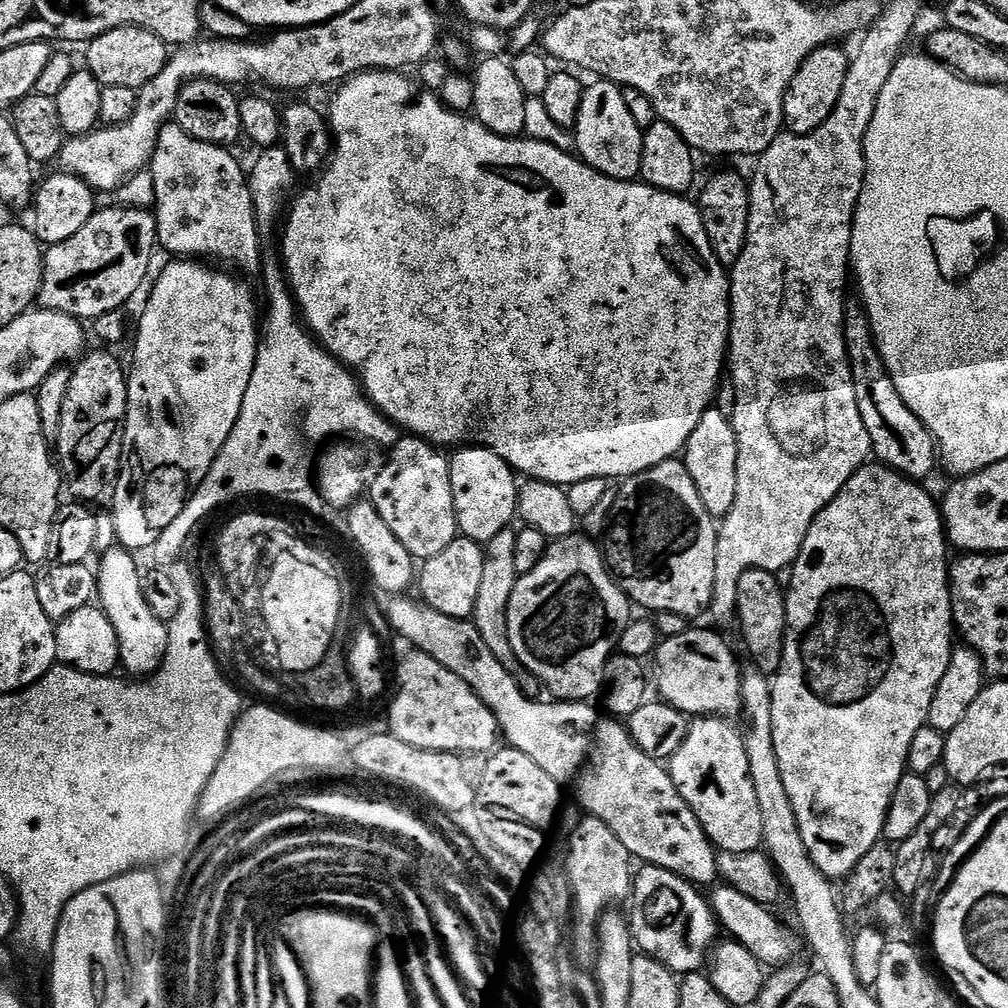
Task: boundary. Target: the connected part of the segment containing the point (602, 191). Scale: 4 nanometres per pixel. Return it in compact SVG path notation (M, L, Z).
M369 70L369 71L366 71L366 72L359 72L359 73L358 73L358 75L356 75L356 76L349 76L349 77L348 77L348 79L347 79L347 80L345 80L345 81L343 81L343 83L341 83L341 84L340 84L340 85L339 85L339 87L337 87L337 88L336 88L336 89L335 89L335 92L336 92L336 91L337 91L337 92L336 92L336 97L334 97L334 98L333 98L333 100L332 100L332 116L331 116L331 114L330 114L330 127L331 127L331 135L332 135L332 136L333 136L333 137L334 137L334 151L333 151L333 152L332 152L332 153L331 153L331 157L330 157L330 159L329 159L329 160L328 160L328 161L327 161L327 164L326 164L326 167L325 167L325 168L324 168L324 169L323 169L323 171L321 171L321 172L320 172L320 173L319 173L319 176L318 176L318 179L320 179L320 181L318 181L318 182L317 182L317 184L312 184L312 185L310 185L310 186L309 186L309 188L308 188L308 189L306 189L306 190L305 190L305 192L300 192L300 191L297 191L297 192L296 192L296 193L295 193L295 196L294 196L294 199L293 199L293 200L292 200L292 201L291 201L291 204L290 204L290 207L289 207L289 208L288 208L288 209L287 209L287 212L286 212L286 219L285 219L285 220L284 220L284 221L283 221L283 224L282 224L282 235L281 235L281 236L280 236L280 237L279 237L279 240L280 240L280 239L281 239L281 240L280 240L280 249L278 249L278 252L279 252L279 255L280 255L280 256L281 256L281 257L282 257L282 267L283 267L283 269L284 269L284 271L285 271L285 273L286 273L286 275L287 275L287 277L288 277L288 287L289 287L289 288L291 288L291 290L292 290L292 294L293 294L293 297L294 297L294 299L295 299L295 301L296 301L296 307L297 307L297 309L298 309L298 312L299 312L299 315L300 315L300 316L301 316L301 317L302 317L302 320L303 320L303 323L304 323L304 324L305 324L305 325L306 325L306 328L307 328L307 331L309 331L309 332L311 332L311 333L312 333L312 335L313 335L313 337L315 337L315 339L316 339L316 340L317 340L317 341L319 341L319 343L320 343L320 344L321 344L321 345L323 345L323 347L325 347L325 348L327 348L327 349L328 349L328 351L329 351L329 352L331 352L331 353L332 353L332 355L333 355L333 356L335 356L335 357L336 357L336 359L337 359L337 360L339 360L339 361L341 361L341 362L343 362L343 363L344 363L344 364L345 364L345 365L347 365L347 367L348 367L348 368L349 368L349 369L351 369L351 371L352 371L352 372L353 372L353 373L355 373L355 375L356 375L356 376L357 376L357 377L358 377L358 379L359 379L359 381L360 381L360 383L361 383L361 385L362 385L362 387L363 387L363 390L364 390L364 393L365 393L365 395L366 395L366 396L367 396L367 397L368 397L368 399L369 399L369 400L371 400L371 401L372 401L372 403L373 403L373 404L375 404L375 406L376 406L376 408L377 408L377 409L379 409L379 411L380 411L380 412L383 412L383 413L384 413L384 415L385 415L385 416L387 416L387 417L388 417L388 419L389 419L389 420L391 420L391 421L392 421L392 423L393 423L393 424L395 424L395 425L397 425L397 426L399 426L399 427L400 427L400 428L401 428L401 429L404 429L404 430L407 430L407 428L409 428L409 430L407 430L407 431L408 431L408 432L409 432L409 433L411 433L411 435L412 435L412 436L413 436L413 437L419 437L419 438L420 438L420 439L422 439L422 440L427 440L427 441L429 441L429 442L431 442L431 443L432 443L432 444L434 444L434 445L436 445L436 446L443 446L443 445L442 445L442 444L456 444L456 445L452 445L452 446L483 446L483 447L486 447L486 448L489 448L489 449L490 449L490 450L494 450L494 454L498 454L498 458L502 458L502 459L503 459L503 460L505 460L505 462L506 462L506 463L507 463L507 464L509 464L509 465L510 465L510 467L512 467L512 469L514 469L514 470L515 470L515 471L516 471L516 472L517 472L517 473L520 473L520 474L523 474L523 472L525 472L525 474L526 474L526 475L525 475L525 477L528 477L528 478L531 478L531 479L533 479L533 480L545 480L545 481L546 481L546 482L550 482L550 483L551 483L551 484L558 484L558 485L561 485L561 486L567 486L567 485L570 485L570 484L573 484L573 483L574 483L574 482L582 482L582 481L583 481L583 480L585 480L585 479L586 479L586 478L602 478L602 479L603 479L603 480L608 480L608 479L609 479L609 478L613 478L613 477L612 477L612 476L620 476L620 477L619 477L619 478L627 478L627 477L630 477L630 476L637 476L637 475L638 475L638 473L639 473L639 472L645 472L645 471L646 471L646 470L650 470L650 469L651 469L651 468L653 468L653 467L654 467L654 466L658 466L658 465L659 465L659 464L661 464L661 463L662 463L662 462L666 462L666 461L667 461L667 460L670 460L670 459L673 459L673 458L676 458L676 457L679 457L679 456L680 456L680 455L681 455L681 453L683 453L683 452L684 452L684 451L685 451L685 448L686 448L686 446L687 446L687 442L688 442L688 440L689 440L689 438L691 438L691 435L692 435L692 434L694 434L694 430L695 430L695 427L696 427L696 426L698 426L698 424L699 424L699 422L700 422L700 421L702 421L702 416L703 416L703 415L704 415L704 414L706 414L706 412L707 412L707 411L708 411L708 410L709 410L709 408L711 408L711 407L713 407L713 404L714 404L714 400L712 400L712 395L714 395L714 394L715 394L715 392L716 392L716 387L718 387L718 386L719 386L719 384L720 384L720 375L722 375L722 374L723 374L723 372L724 372L724 375L725 375L725 372L726 372L726 357L727 357L727 355L728 355L728 330L729 330L729 328L731 328L731 327L732 327L732 302L731 302L731 299L730 299L730 276L729 276L729 273L728 273L728 272L727 272L727 271L726 271L726 268L725 268L725 265L723 265L723 264L721 264L721 262L720 262L720 260L719 260L719 259L718 259L718 257L717 257L717 256L716 256L716 255L715 255L715 254L714 254L714 250L713 250L713 249L712 249L712 247L711 247L711 246L710 246L710 238L709 238L709 237L708 237L708 235L707 235L707 234L706 234L706 226L705 226L705 225L704 225L704 219L703 219L703 218L702 218L702 214L701 214L701 213L700 213L700 205L699 205L699 203L697 203L697 201L696 201L696 200L695 200L695 199L692 199L692 200L687 200L687 199L688 199L688 198L689 198L689 197L688 197L688 196L687 196L687 195L684 195L684 194L677 194L677 193L674 193L674 192L663 192L663 191L662 191L662 190L658 190L658 189L657 189L657 188L652 188L652 187L651 187L651 186L649 186L649 185L648 185L648 184L645 184L645 183L643 183L643 182L633 182L633 181L631 181L631 180L615 180L615 179L614 179L614 178L610 178L610 177L609 177L609 176L604 176L604 175L602 175L602 174L601 174L601 172L599 172L599 171L598 171L598 170L594 170L594 169L593 169L593 168L591 168L591 166L590 166L590 165L588 165L588 164L585 164L585 163L584 163L584 161L583 161L583 160L581 160L581 159L580 159L580 157L579 157L579 155L576 155L576 154L573 154L573 153L572 153L572 152L571 152L571 151L564 151L564 150L562 150L562 149L560 149L560 148L556 148L556 147L555 147L555 146L554 146L554 145L550 145L550 144L547 144L547 143L546 143L546 142L542 142L542 141L536 141L536 140L531 140L531 139L529 139L529 138L517 138L517 137L515 137L515 136L499 136L499 135L498 135L498 134L494 134L494 133L493 133L493 132L492 132L492 131L490 131L490 129L488 129L488 128L487 128L487 127L486 127L486 126L482 126L482 125L481 125L481 124L480 124L480 121L479 121L479 120L477 120L477 119L475 119L475 118L473 118L473 117L472 117L472 116L471 116L471 115L468 115L468 114L465 114L465 113L463 113L463 112L456 112L456 111L454 111L454 109L450 109L450 108L448 108L448 107L447 107L447 105L445 105L445 104L444 104L444 103L443 103L443 101L442 101L442 100L441 100L441 99L440 99L440 97L439 97L439 95L437 95L437 93L434 93L434 92L429 92L429 91L428 91L428 90L427 90L427 89L425 89L425 88L424 88L424 87L421 87L421 86L420 86L420 84L419 84L419 83L417 83L417 81L416 81L416 80L415 80L415 79L413 79L413 77L412 77L412 76L411 76L411 78L410 78L410 77L408 77L408 76L411 76L411 75L408 75L408 74L405 74L405 73L404 73L404 72L403 72L403 71L400 71L400 70L397 70L397 71L394 71L394 72L385 72L385 71L383 71L383 70Z

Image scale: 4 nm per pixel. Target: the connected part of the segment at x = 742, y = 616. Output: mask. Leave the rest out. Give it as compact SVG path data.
M752 568L739 579L737 592L738 627L744 635L744 644L752 655L751 663L765 674L774 674L784 661L784 598L786 595L779 584L777 573L762 568Z

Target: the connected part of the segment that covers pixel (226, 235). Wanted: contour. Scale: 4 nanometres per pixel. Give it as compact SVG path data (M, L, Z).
M169 122L160 129L156 153L152 155L150 171L154 178L154 215L157 224L159 247L165 248L176 258L208 258L217 256L237 264L244 272L259 273L262 268L262 237L256 229L256 208L252 205L252 191L248 188L246 168L243 168L227 147L207 144L193 136L187 136L175 122Z

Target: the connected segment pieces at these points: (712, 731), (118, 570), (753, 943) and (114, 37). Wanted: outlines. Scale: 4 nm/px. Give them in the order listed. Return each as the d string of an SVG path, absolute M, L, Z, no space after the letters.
M702 716L693 719L688 726L686 742L672 755L670 771L672 781L686 798L690 810L704 827L704 833L720 852L730 851L734 855L742 855L759 849L764 842L762 834L762 810L758 810L758 798L754 795L754 782L750 778L750 762L746 758L744 737L741 729L736 729L735 723L719 716Z
M115 546L108 553L99 557L96 568L96 590L99 607L110 618L110 622L117 631L120 643L120 661L122 668L132 678L147 678L160 669L168 645L168 626L159 620L150 610L144 597L144 582L142 571L136 565L131 551Z
M721 883L713 887L710 893L710 903L716 919L719 921L719 927L731 939L738 941L758 962L767 966L769 969L780 968L783 964L788 964L800 952L802 940L799 935L796 936L775 916L773 909L767 904L759 904L752 898L747 897L743 892L732 888L731 884Z
M115 28L97 36L87 45L87 71L94 74L94 78L104 88L110 86L126 86L141 89L146 82L158 78L158 74L168 65L170 55L169 45L165 44L158 34L148 28Z

